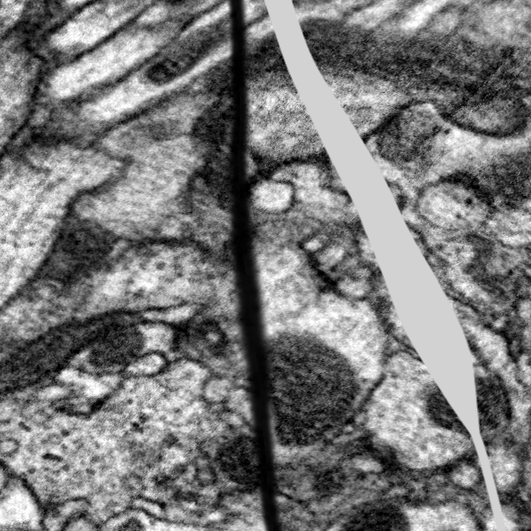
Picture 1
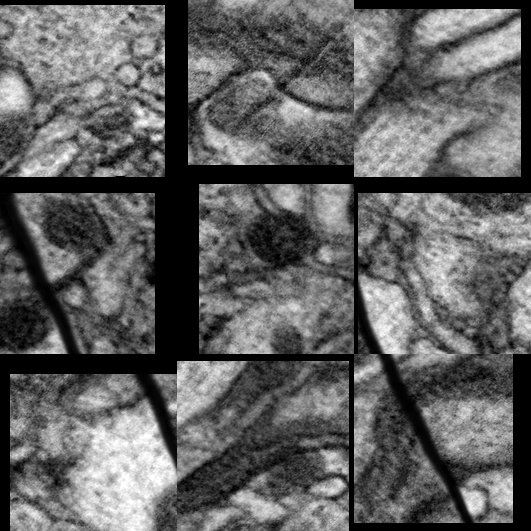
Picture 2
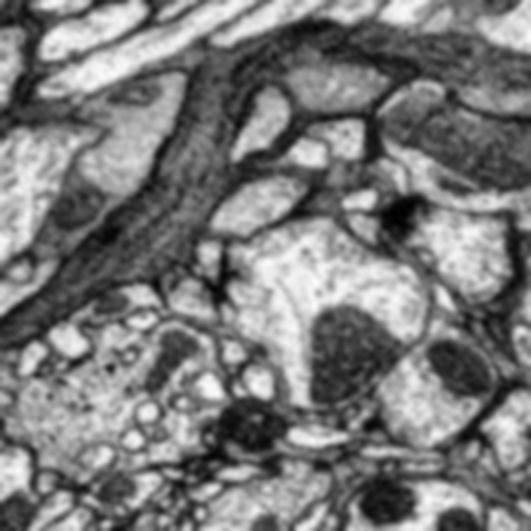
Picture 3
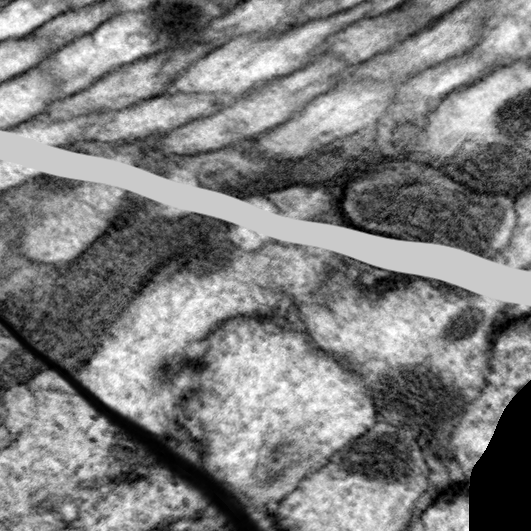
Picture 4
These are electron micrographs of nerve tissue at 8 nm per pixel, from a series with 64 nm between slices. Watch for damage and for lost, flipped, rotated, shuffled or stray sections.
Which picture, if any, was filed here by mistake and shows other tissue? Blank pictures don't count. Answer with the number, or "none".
none

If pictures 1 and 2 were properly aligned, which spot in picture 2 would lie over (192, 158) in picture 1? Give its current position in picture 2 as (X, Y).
(372, 447)

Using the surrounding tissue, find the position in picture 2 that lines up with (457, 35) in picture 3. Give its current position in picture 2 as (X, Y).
(292, 26)

